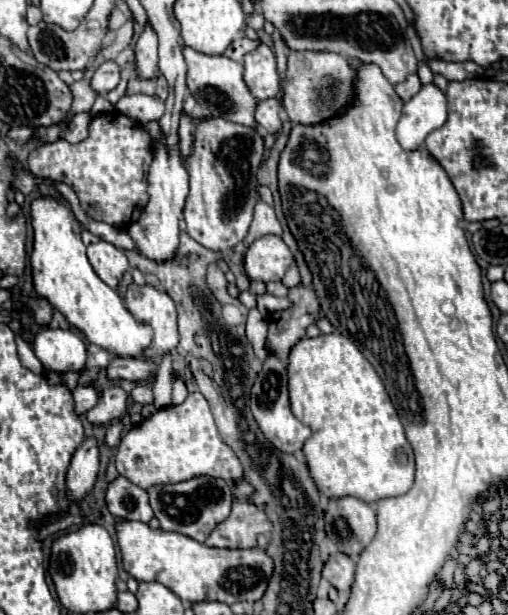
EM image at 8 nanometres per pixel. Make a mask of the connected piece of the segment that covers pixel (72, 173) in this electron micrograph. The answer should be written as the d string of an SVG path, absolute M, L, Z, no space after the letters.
M116 111L116 113L102 113L94 117L90 125L90 135L76 145L64 139L48 145L38 145L28 157L28 169L38 177L50 177L54 181L68 183L76 191L80 199L80 207L90 219L104 221L114 227L128 227L130 223L138 221L140 213L146 207L146 173L152 157L154 157L154 149L152 149L150 133L144 127L140 127L140 123Z

